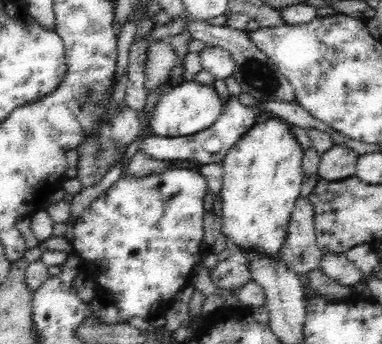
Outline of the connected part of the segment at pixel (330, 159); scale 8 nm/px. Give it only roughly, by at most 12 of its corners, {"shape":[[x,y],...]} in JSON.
{"shape":[[335,145],[321,155],[318,175],[343,181],[356,173],[352,146]]}

